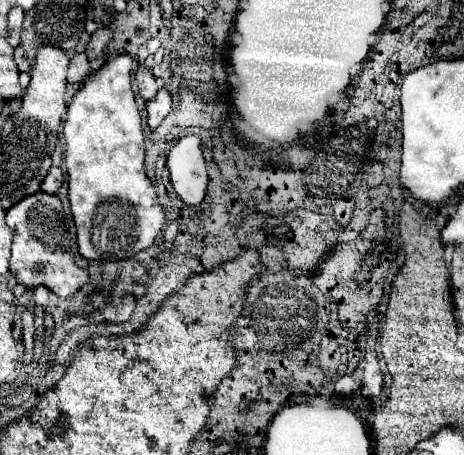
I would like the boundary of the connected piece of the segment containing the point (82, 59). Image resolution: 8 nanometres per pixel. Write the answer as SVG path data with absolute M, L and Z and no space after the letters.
M76 54L70 60L70 68L68 68L68 82L70 84L80 84L88 74L90 74L90 62L86 58L86 54Z

